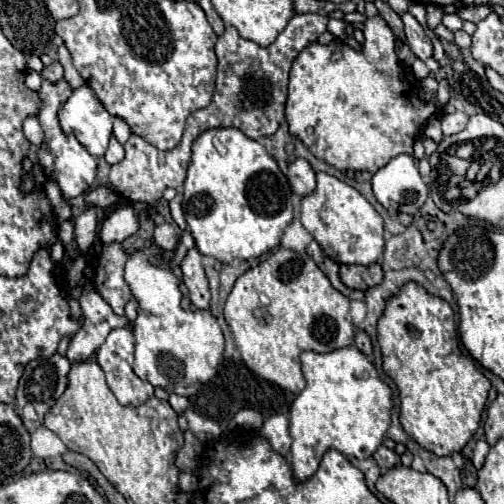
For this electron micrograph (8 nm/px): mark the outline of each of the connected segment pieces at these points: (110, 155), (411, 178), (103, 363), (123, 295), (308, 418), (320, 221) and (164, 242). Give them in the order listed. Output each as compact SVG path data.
M111 138L109 148L107 148L107 152L105 152L105 160L107 160L109 164L117 164L121 158L123 158L123 144L121 144L117 138Z
M411 154L395 156L373 174L371 184L377 202L393 216L401 212L415 214L425 204L429 192Z
M115 328L97 350L97 362L107 376L107 386L125 406L139 406L153 396L153 386L143 382L131 368L133 334L127 328Z
M113 242L103 247L95 266L95 290L105 298L115 314L123 314L125 304L131 300L131 290L123 280L123 264L127 256L129 254L121 248L121 244Z
M357 346L339 348L327 354L307 350L301 354L301 368L307 386L291 406L289 424L295 478L307 480L313 476L329 448L337 448L345 456L355 456L359 460L369 458L383 444L393 410L391 388L379 378L373 360Z
M317 174L317 188L301 200L301 222L307 232L319 242L323 252L339 264L373 264L379 262L385 250L383 218L377 210L349 184L335 176Z
M165 222L165 224L155 228L153 240L161 250L175 250L179 246L179 232L177 232L177 228L173 224Z

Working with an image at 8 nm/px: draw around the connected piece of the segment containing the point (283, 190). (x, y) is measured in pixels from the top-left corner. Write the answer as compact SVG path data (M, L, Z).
M213 128L203 132L193 144L193 158L187 170L185 180L185 198L183 212L189 224L189 230L195 238L195 246L201 254L213 256L223 264L233 260L253 260L269 250L277 248L283 236L283 230L293 220L293 202L291 186L285 174L279 170L275 158L267 154L263 144L247 138L241 130L235 128Z

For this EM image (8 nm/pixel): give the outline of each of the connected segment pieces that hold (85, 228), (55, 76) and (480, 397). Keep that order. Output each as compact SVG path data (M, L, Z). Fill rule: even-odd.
M89 208L81 216L73 218L75 238L77 238L77 244L79 244L81 252L87 252L87 248L91 246L95 234L97 234L97 222L99 222L99 214L97 214L95 208Z
M55 60L55 62L51 62L49 66L45 66L43 68L43 78L45 80L49 80L49 82L59 82L61 78L63 78L63 66L61 66L61 62L59 60Z
M409 282L401 288L401 292L387 300L387 308L383 318L379 320L379 344L383 352L383 370L393 378L399 388L401 398L401 424L403 430L425 450L443 458L453 452L461 452L461 448L471 440L475 430L481 424L481 414L487 402L487 392L491 382L481 374L475 360L467 356L457 338L455 314L451 306L427 294L419 284Z

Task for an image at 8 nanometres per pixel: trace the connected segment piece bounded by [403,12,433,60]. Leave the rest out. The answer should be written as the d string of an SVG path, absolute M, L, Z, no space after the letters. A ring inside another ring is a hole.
M407 12L403 14L403 24L405 24L405 36L407 42L411 46L411 50L415 52L415 56L419 60L427 60L433 56L433 46L431 46L431 38L427 36L425 28Z

